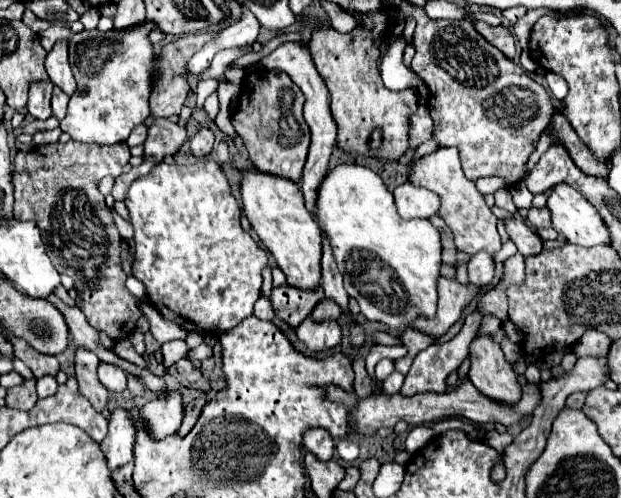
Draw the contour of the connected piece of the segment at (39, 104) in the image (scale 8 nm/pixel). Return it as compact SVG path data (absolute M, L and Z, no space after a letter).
M34 82L30 86L30 98L28 98L28 112L38 120L48 120L52 116L50 110L50 98L52 98L52 82Z

